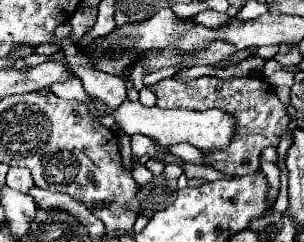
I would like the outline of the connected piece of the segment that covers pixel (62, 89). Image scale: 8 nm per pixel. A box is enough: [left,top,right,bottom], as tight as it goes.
[50,77,91,101]

